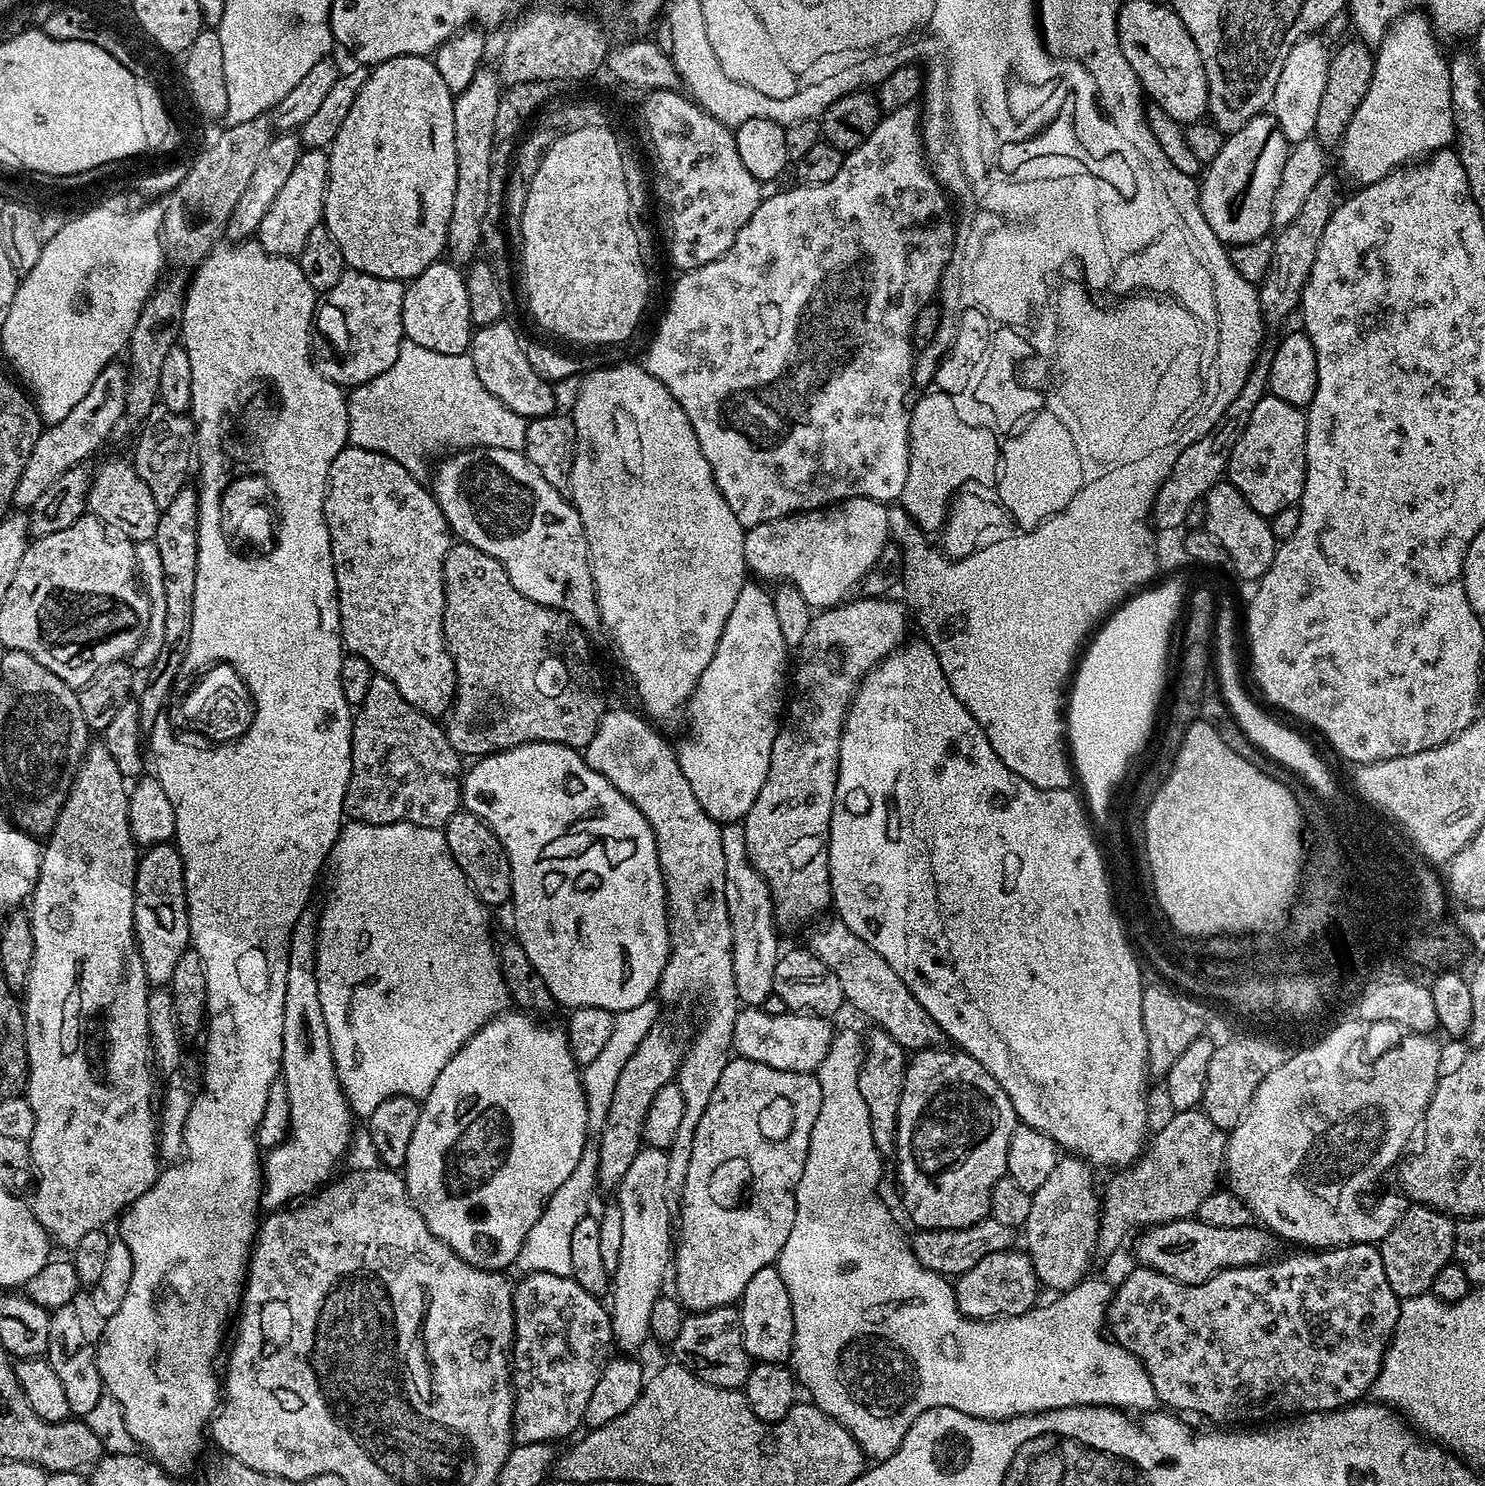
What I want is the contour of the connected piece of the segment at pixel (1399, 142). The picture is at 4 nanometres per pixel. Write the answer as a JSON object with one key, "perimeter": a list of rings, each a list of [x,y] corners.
{"perimeter":[[[1408,14],[1397,20],[1380,42],[1374,54],[1376,65],[1372,71],[1370,90],[1366,90],[1366,98],[1362,98],[1362,102],[1354,110],[1354,118],[1350,118],[1350,126],[1346,126],[1345,134],[1338,145],[1340,168],[1356,186],[1378,182],[1395,168],[1423,161],[1432,153],[1447,149],[1456,134],[1450,102],[1452,87],[1448,69],[1449,57],[1446,52],[1444,56],[1440,49],[1441,41],[1427,15],[1412,15]]]}

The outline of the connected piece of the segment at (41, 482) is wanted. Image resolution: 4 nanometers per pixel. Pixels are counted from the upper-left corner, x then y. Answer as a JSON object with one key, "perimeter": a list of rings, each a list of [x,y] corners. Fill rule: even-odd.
{"perimeter":[[[123,363],[108,364],[94,378],[86,398],[62,418],[62,422],[47,425],[41,431],[38,442],[34,442],[34,450],[30,450],[30,462],[26,462],[26,470],[22,470],[22,478],[18,478],[18,486],[12,495],[12,503],[17,509],[28,510],[38,501],[42,492],[62,474],[76,465],[83,465],[87,456],[92,456],[104,444],[104,439],[111,434],[125,415],[124,399],[128,389],[128,369]]]}

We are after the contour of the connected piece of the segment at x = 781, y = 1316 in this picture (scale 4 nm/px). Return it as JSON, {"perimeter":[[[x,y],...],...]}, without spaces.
{"perimeter":[[[775,1266],[758,1270],[738,1301],[742,1322],[742,1342],[753,1361],[762,1364],[784,1364],[792,1359],[794,1342],[794,1314],[786,1282]]]}

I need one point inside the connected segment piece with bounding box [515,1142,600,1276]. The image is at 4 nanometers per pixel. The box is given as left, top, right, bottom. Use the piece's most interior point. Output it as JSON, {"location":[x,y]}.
{"location":[547,1248]}

